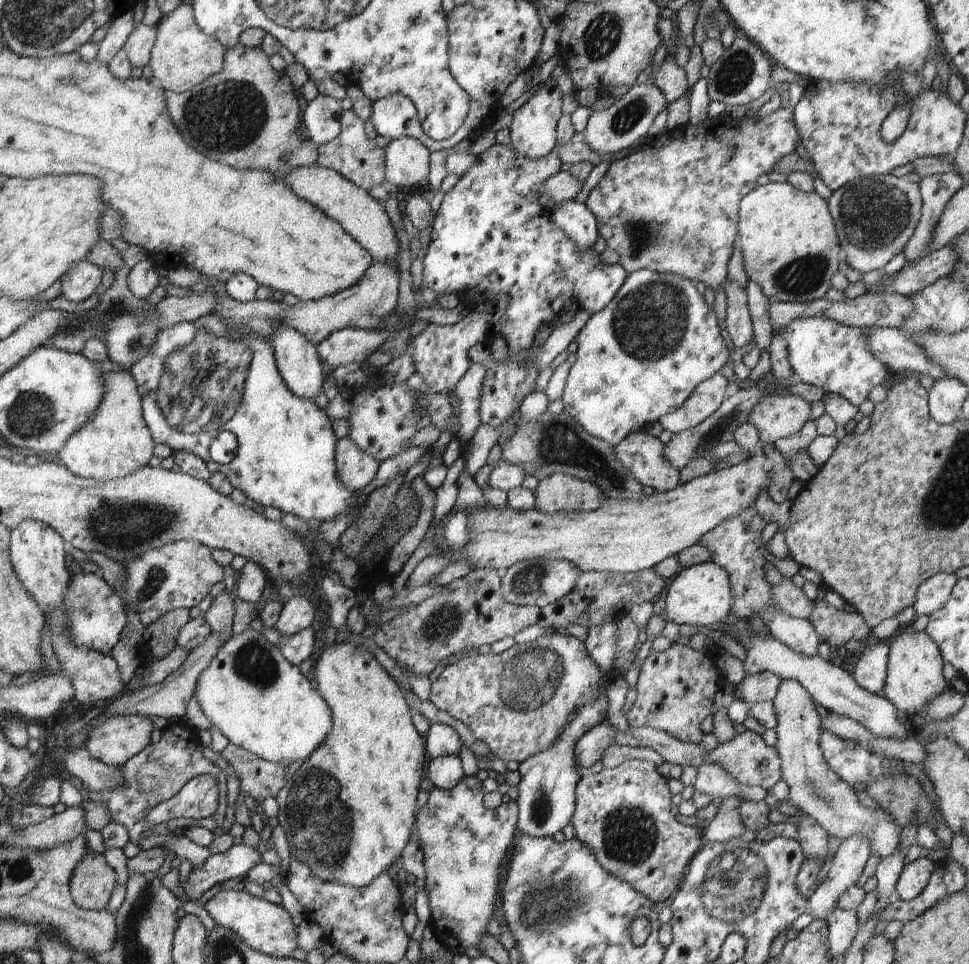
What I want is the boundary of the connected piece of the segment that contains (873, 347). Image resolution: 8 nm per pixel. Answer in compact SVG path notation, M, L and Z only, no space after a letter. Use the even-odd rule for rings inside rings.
M872 327L866 334L866 342L870 353L879 362L886 364L890 372L918 372L920 376L930 376L934 382L952 378L938 364L934 364L934 360L930 360L913 339L896 328Z

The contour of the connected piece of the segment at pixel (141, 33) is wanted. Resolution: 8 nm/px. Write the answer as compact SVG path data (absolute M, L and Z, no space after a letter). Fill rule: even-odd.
M141 22L134 26L123 47L132 67L144 68L149 64L154 40L156 40L155 27L145 26Z

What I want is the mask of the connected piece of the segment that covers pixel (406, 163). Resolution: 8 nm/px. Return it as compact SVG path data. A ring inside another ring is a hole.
M405 137L390 141L385 148L385 179L398 188L412 188L430 174L430 154L414 138Z

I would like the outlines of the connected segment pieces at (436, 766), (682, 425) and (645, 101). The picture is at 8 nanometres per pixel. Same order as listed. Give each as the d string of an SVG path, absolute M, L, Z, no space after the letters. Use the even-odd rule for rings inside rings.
M442 756L428 762L426 778L441 790L455 788L462 778L465 778L462 762L458 756Z
M722 374L710 376L694 388L694 392L678 410L662 416L658 422L672 435L699 426L720 408L722 402L725 402L728 385L729 382Z
M654 82L636 84L606 110L596 110L590 116L583 136L586 144L598 154L615 154L647 140L648 130L655 118L668 106L662 90Z

